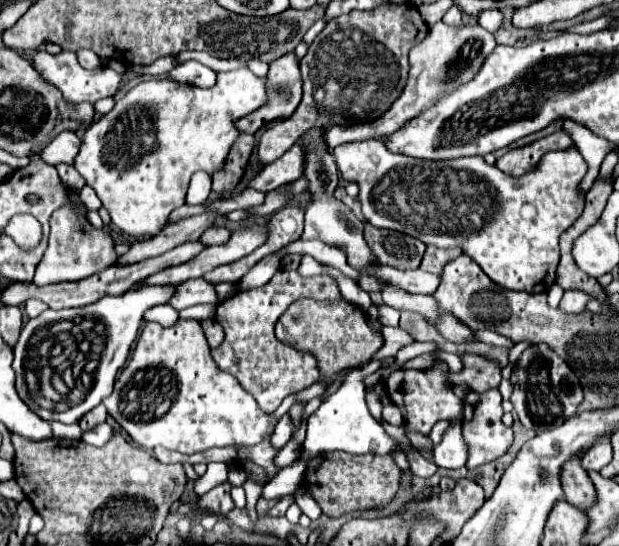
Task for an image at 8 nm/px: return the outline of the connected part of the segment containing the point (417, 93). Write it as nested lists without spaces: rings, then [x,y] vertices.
[[[436,22],[430,28],[426,40],[422,40],[420,44],[416,44],[410,50],[410,72],[408,72],[408,80],[406,80],[406,88],[402,90],[402,96],[398,96],[398,100],[394,100],[394,104],[388,108],[388,112],[384,112],[382,116],[378,116],[370,122],[334,124],[332,128],[328,128],[328,132],[324,136],[328,148],[334,150],[334,146],[344,144],[344,142],[360,142],[360,140],[380,138],[380,136],[388,136],[388,134],[400,130],[414,116],[422,114],[424,108],[434,106],[446,92],[452,92],[458,86],[466,84],[466,80],[472,80],[476,76],[478,68],[482,68],[486,56],[494,50],[494,46],[496,46],[494,36],[476,22],[468,22],[464,26],[450,26],[444,22]]]

